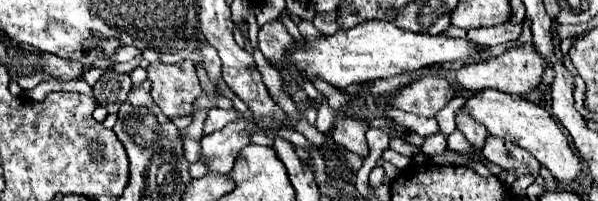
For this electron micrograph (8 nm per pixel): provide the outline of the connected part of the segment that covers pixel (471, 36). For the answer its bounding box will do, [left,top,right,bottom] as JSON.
[444,24,522,46]

